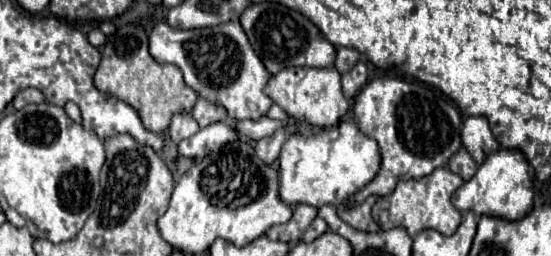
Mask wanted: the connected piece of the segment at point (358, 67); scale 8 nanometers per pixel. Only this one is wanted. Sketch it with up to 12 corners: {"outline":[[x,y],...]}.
{"outline":[[358,61],[342,75],[342,91],[346,99],[354,99],[366,85],[368,71]]}

